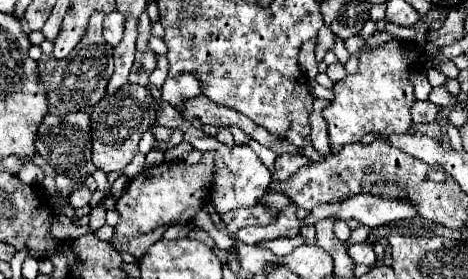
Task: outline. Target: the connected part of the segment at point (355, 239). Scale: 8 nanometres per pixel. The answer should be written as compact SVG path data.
M361 224L357 229L351 232L348 241L344 242L344 246L347 248L350 245L366 241L370 230L370 227Z

